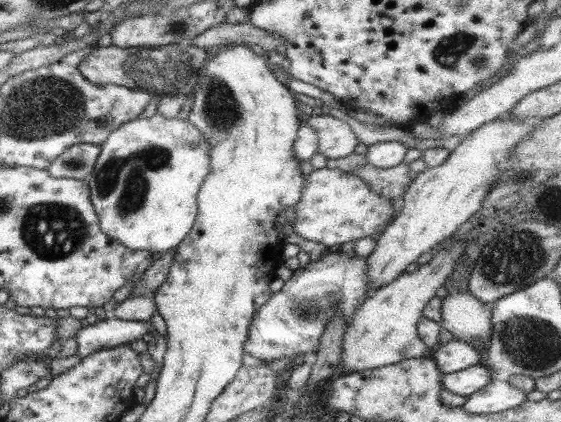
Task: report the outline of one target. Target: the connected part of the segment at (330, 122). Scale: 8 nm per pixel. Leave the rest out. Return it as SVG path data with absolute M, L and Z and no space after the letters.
M312 114L307 122L317 132L318 154L324 154L326 159L336 160L352 154L358 146L358 138L350 125L332 115Z

